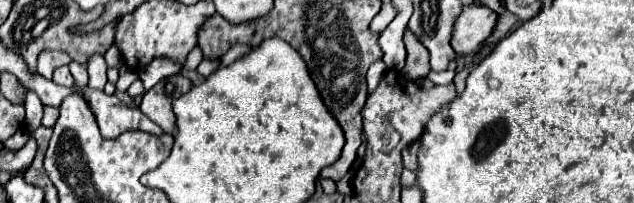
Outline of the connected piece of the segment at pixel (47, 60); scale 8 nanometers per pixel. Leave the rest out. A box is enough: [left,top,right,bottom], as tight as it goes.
[38,51,72,79]

